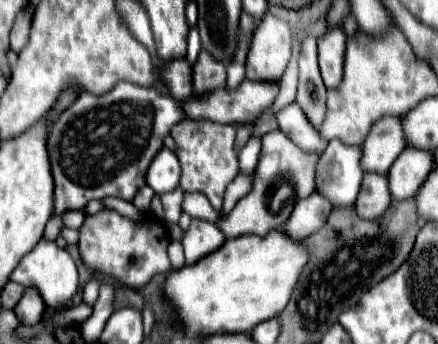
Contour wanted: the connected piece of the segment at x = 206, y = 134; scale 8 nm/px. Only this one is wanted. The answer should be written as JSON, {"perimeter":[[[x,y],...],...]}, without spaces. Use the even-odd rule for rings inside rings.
{"perimeter":[[[181,120],[173,126],[171,136],[175,140],[175,156],[181,164],[181,184],[183,192],[201,192],[209,198],[211,206],[221,214],[223,194],[227,184],[239,174],[239,158],[235,152],[235,124],[201,124]]]}

